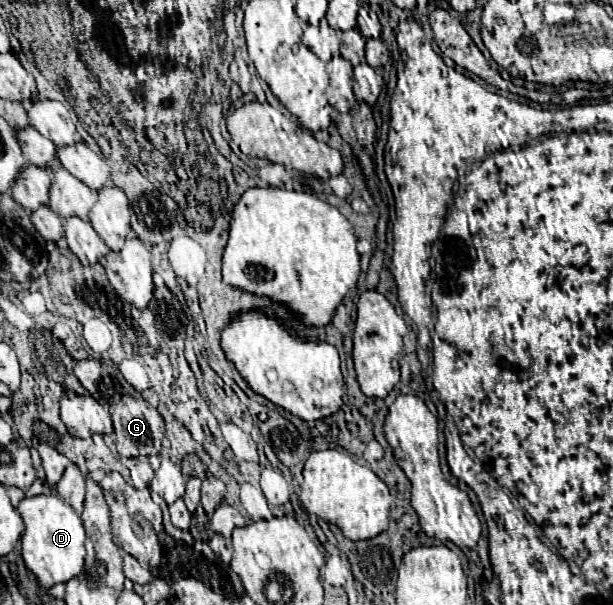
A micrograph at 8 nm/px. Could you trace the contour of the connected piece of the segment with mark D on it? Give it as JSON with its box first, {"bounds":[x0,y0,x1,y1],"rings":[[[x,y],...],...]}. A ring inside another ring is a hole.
{"bounds":[16,494,84,588],"rings":[[[40,494],[24,498],[16,508],[26,524],[22,534],[22,558],[26,568],[36,576],[38,584],[52,588],[58,582],[68,582],[84,568],[84,526],[80,516],[58,494]]]}

